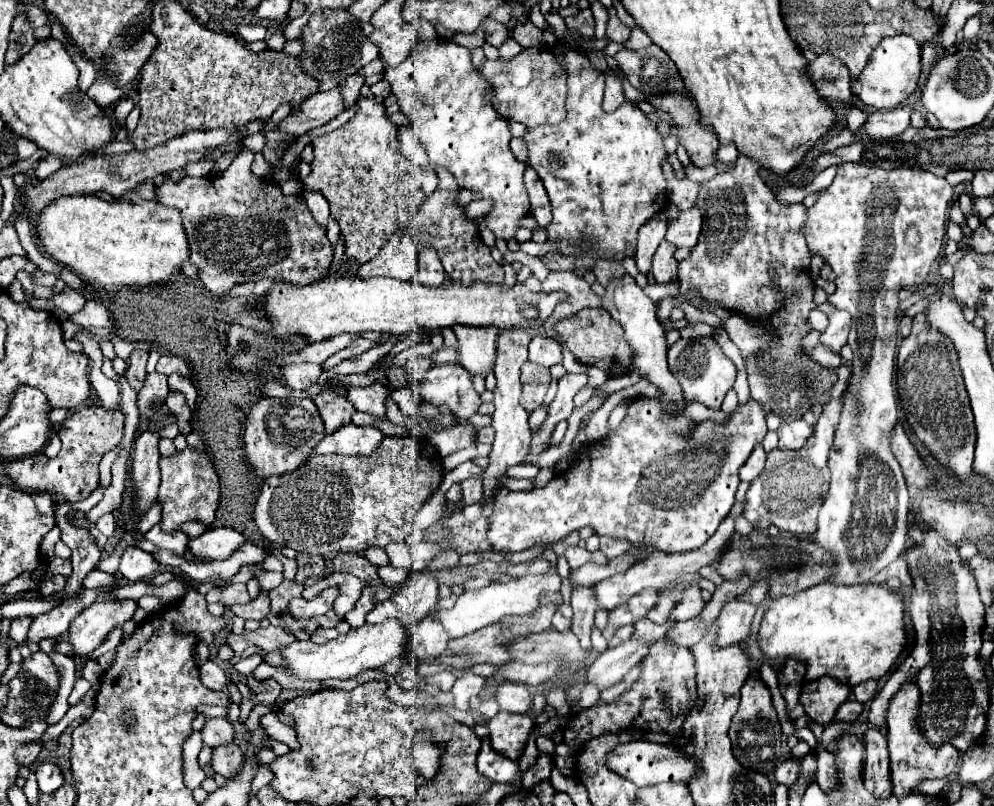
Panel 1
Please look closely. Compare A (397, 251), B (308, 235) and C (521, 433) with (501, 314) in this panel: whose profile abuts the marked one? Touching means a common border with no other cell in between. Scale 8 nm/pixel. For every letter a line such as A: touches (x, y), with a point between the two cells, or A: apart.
A: touches (377, 276)
B: touches (301, 285)
C: touches (516, 328)

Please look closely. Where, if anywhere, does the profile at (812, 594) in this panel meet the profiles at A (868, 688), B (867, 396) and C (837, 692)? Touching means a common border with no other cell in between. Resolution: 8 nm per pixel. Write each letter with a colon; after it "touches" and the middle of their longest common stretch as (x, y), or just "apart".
A: touches (866, 680)
B: touches (849, 583)
C: touches (830, 676)

